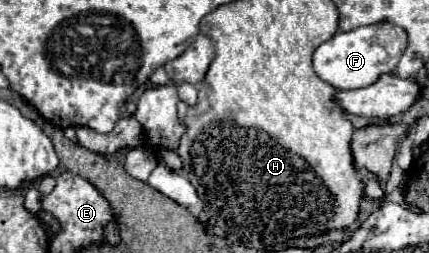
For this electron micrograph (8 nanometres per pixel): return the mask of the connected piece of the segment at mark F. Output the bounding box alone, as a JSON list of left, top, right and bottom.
[313,23,407,89]

